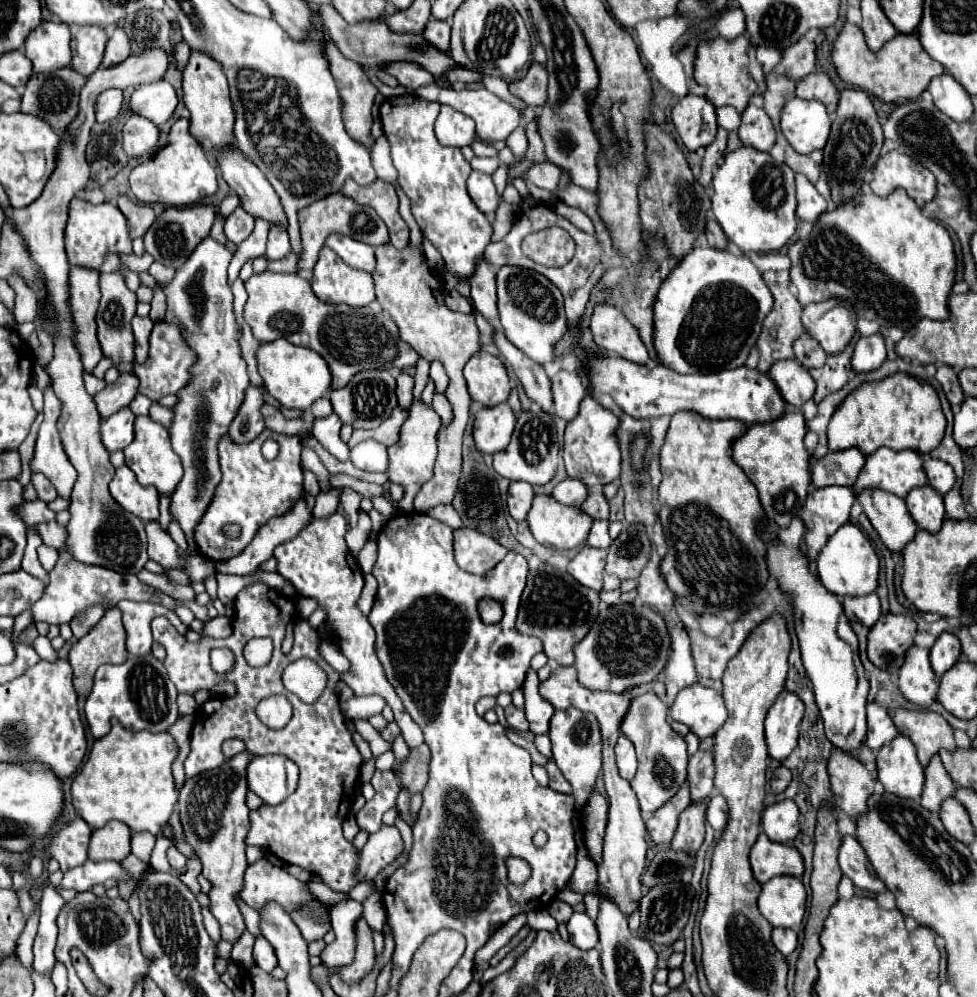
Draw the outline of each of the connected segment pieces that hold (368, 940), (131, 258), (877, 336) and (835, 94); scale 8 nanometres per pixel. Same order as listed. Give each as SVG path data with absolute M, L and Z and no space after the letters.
M361 917L355 923L355 939L357 939L357 955L355 955L355 961L341 971L341 977L345 981L359 981L363 975L367 975L371 971L371 967L375 963L373 937L371 937L371 929L369 929L365 917Z
M131 253L131 255L123 255L123 257L121 257L121 261L123 261L131 271L141 273L141 271L147 271L155 259L153 259L149 253L143 253L141 257L137 257L137 255L133 255L133 253Z
M873 333L873 335L861 337L857 341L851 365L853 365L853 371L863 373L863 371L873 371L873 369L881 367L881 363L885 359L887 359L885 339L881 333Z
M809 73L801 81L797 81L797 97L817 99L825 103L829 115L837 111L837 103L839 103L839 91L827 73Z

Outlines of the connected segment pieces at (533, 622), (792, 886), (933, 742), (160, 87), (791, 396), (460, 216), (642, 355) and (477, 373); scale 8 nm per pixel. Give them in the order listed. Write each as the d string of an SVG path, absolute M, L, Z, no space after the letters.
M541 563L537 571L527 577L527 587L521 595L519 615L515 629L523 635L535 635L543 641L545 655L557 665L573 665L573 645L583 639L595 621L599 611L599 593L579 585L567 571L559 571L547 563Z
M779 875L763 885L759 911L773 927L797 929L805 915L807 891L797 877Z
M897 709L893 713L893 723L897 725L901 735L913 741L913 745L917 747L919 763L923 767L927 767L931 757L937 755L941 749L947 749L947 751L957 749L953 741L953 729L941 715L933 711Z
M167 81L145 83L133 91L129 107L135 115L147 117L149 121L155 121L155 125L163 125L177 107L177 95Z
M795 359L777 361L771 367L769 377L777 383L779 391L783 393L783 399L789 405L799 407L805 401L809 401L813 397L813 393L815 393L815 381L813 381L813 377Z
M415 95L391 97L381 103L381 123L391 143L391 159L399 171L399 185L407 197L409 193L413 195L411 213L423 235L443 255L445 271L441 273L441 279L445 289L453 289L461 281L469 281L473 277L477 261L491 243L493 229L487 215L477 209L467 193L465 181L471 173L471 165L459 149L443 147L435 139L433 123L439 115L439 107L439 103L425 101Z
M597 305L593 309L589 329L599 349L639 365L647 363L649 355L639 337L639 331L613 305Z
M477 353L469 359L463 371L473 401L483 405L499 405L507 401L511 393L511 381L505 371L505 365L499 357L489 353Z

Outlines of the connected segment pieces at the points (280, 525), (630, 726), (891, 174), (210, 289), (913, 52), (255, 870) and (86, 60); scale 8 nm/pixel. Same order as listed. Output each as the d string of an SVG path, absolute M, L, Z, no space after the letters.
M303 491L303 497L295 501L295 509L291 509L291 513L285 513L283 517L275 517L265 523L239 555L222 561L222 573L239 576L255 573L261 563L273 557L273 549L279 543L293 539L301 529L309 525L313 505L315 497Z
M645 691L633 699L621 723L621 731L635 745L639 761L639 769L635 779L631 781L631 787L639 797L641 811L653 813L665 801L669 801L687 779L687 745L683 737L675 733L667 723L667 707L653 691Z
M891 151L877 161L871 189L873 193L887 197L899 187L903 187L919 205L933 201L937 195L937 181L929 169L905 153Z
M205 237L195 253L191 253L191 257L177 269L177 275L173 277L173 281L163 289L167 295L167 315L165 321L169 323L177 323L183 329L183 337L185 341L195 349L197 353L197 363L191 367L191 383L179 391L179 403L173 407L175 411L175 419L171 425L171 445L173 451L181 457L183 463L183 479L181 483L175 487L173 499L171 499L171 515L181 523L181 529L185 531L189 549L195 551L195 541L193 541L193 529L197 525L197 521L201 519L201 515L205 513L207 505L211 503L213 491L221 481L221 471L219 471L219 457L217 457L217 441L223 433L227 433L231 421L235 419L235 413L239 411L239 405L243 405L243 393L247 391L249 385L249 377L247 377L247 369L245 369L245 361L241 359L239 353L239 325L235 323L235 315L233 315L233 295L231 289L227 285L227 267L231 263L233 253L217 243L213 237Z
M845 23L843 31L833 43L833 63L843 81L867 91L873 97L879 97L885 103L913 101L927 89L933 77L945 73L943 65L927 57L927 51L923 51L923 45L919 45L919 37L915 33L899 33L885 45L885 49L873 53L867 49L863 31L851 23Z
M265 857L247 867L241 899L257 913L263 913L267 903L277 903L289 915L295 913L295 909L303 909L307 903L319 901L309 891L307 883L291 877Z
M97 25L77 27L71 41L71 45L75 47L71 57L71 69L83 73L83 77L89 77L101 65L105 43L107 43L105 29Z

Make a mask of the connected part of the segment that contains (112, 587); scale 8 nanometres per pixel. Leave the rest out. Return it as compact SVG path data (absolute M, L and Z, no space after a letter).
M59 549L59 559L55 569L49 573L49 585L44 591L43 597L31 607L35 621L45 621L45 623L69 623L77 613L81 613L85 607L93 603L107 603L109 607L117 605L121 599L131 599L131 601L153 601L161 603L165 607L173 607L179 601L173 601L165 593L159 593L159 589L151 589L149 585L143 585L135 575L121 575L111 569L99 567L99 565L85 565L79 561L73 561L73 557L65 551Z

